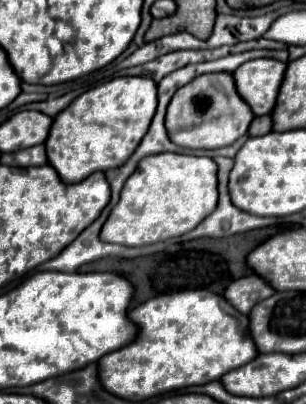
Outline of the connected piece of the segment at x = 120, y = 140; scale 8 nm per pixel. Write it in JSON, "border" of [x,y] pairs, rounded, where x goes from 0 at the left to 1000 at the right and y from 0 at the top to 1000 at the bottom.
{"border":[[[382,191],[239,245],[180,295],[147,349],[167,413],[219,453],[265,448],[310,423],[402,408],[480,329],[513,270],[513,210],[480,191]]]}

